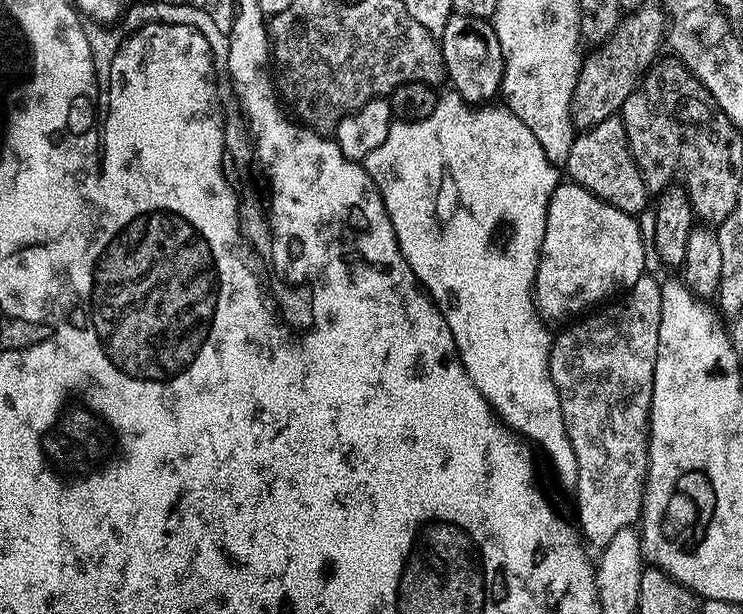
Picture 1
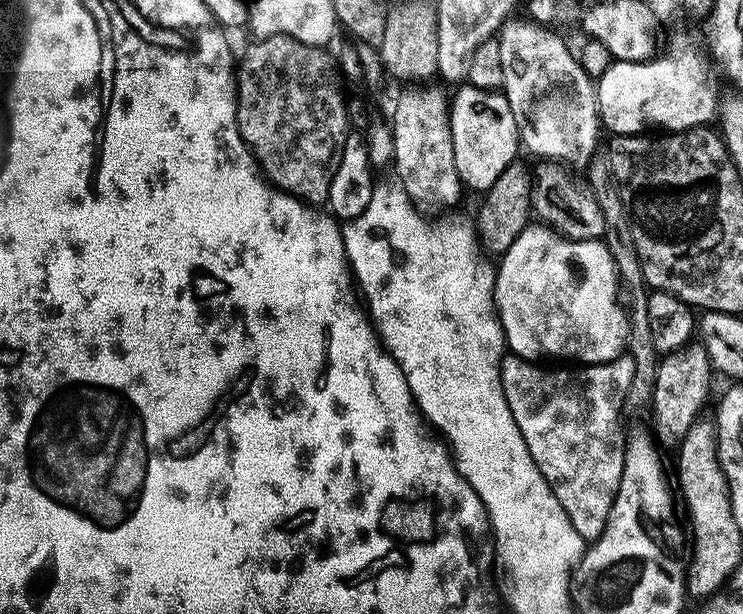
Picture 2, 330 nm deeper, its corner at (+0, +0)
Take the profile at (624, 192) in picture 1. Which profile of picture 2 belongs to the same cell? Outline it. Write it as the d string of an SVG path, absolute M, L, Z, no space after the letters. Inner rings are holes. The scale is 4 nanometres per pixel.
M545 159L538 163L534 168L534 191L532 194L532 203L534 212L543 223L553 227L562 236L568 236L572 240L599 240L604 234L604 219L602 218L602 210L596 201L596 195L592 193L591 188L583 179L580 180L575 176L577 174L571 167L565 166L553 159ZM552 200L564 212L552 212Z

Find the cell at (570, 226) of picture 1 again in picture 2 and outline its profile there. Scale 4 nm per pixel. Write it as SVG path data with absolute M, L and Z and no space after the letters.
M532 222L527 228L514 238L514 242L499 257L496 269L496 315L500 317L500 325L504 331L504 342L507 351L514 356L520 356L523 360L533 362L543 361L543 356L557 356L560 362L575 362L577 365L601 364L618 358L624 351L628 342L630 331L630 316L622 305L616 301L616 288L618 289L618 277L616 263L610 258L610 250L604 245L603 239L599 240L572 240L568 236L562 236L555 228L543 223Z

